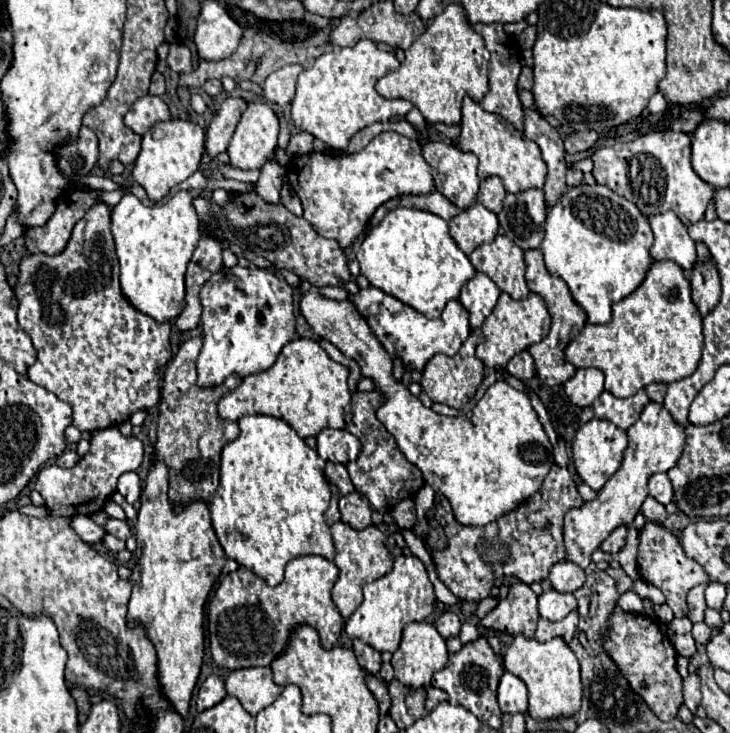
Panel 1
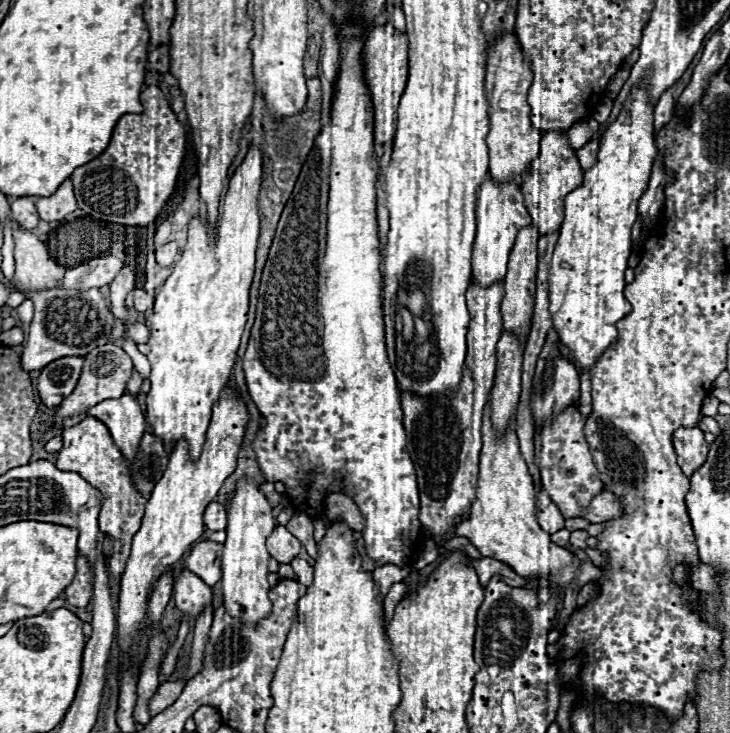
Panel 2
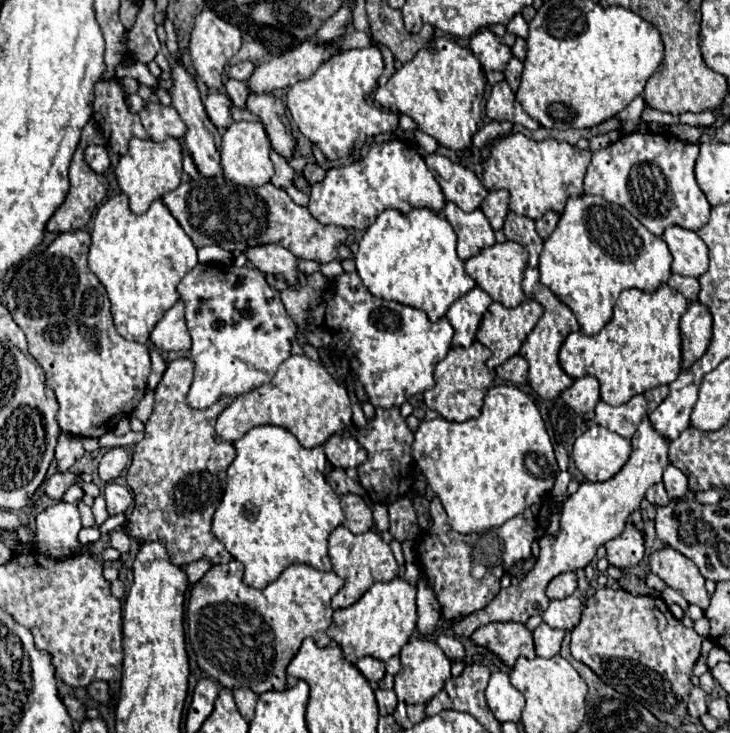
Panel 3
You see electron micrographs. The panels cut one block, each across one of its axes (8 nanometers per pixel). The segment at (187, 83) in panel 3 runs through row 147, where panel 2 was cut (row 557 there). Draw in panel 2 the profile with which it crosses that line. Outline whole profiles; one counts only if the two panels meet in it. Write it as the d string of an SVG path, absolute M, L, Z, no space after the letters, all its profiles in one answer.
M198 542L188 558L184 560L188 570L198 574L208 586L214 586L220 580L220 562L218 562L218 544L216 542Z

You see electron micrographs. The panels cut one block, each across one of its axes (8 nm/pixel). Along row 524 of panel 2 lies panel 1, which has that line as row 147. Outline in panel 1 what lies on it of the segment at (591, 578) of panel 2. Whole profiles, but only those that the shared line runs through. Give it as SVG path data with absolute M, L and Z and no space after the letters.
M464 98L462 110L462 134L458 138L462 152L472 152L478 158L478 176L498 176L506 192L524 192L528 188L542 188L546 180L546 162L534 140L528 140L520 130L512 128L502 116L482 110L472 98Z

